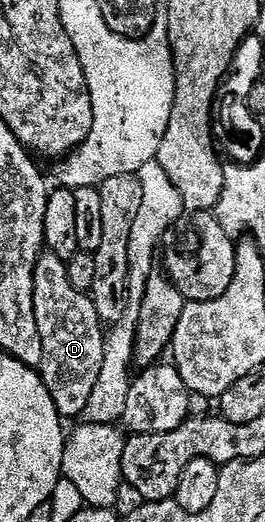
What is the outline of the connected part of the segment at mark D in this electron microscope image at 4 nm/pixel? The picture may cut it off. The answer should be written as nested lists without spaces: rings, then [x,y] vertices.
[[[50,251],[41,253],[36,260],[34,314],[42,339],[42,362],[38,371],[43,384],[63,419],[78,418],[83,415],[102,368],[106,332],[91,295],[71,285],[67,263]]]

